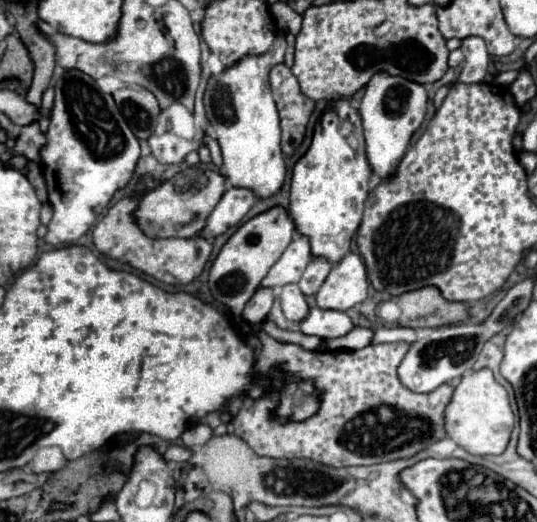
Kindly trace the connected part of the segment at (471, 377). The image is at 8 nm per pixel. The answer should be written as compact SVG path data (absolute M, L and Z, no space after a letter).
M489 368L471 372L463 376L455 394L445 408L445 430L451 440L455 440L469 454L477 456L499 456L505 452L515 424L515 414L509 404L507 390L495 380Z

